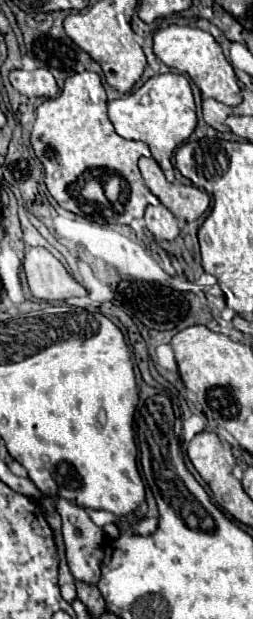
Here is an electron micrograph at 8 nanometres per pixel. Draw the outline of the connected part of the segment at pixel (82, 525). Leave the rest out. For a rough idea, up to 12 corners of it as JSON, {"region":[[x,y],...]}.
{"region":[[56,499],[74,579],[96,585],[104,531],[82,507]]}

